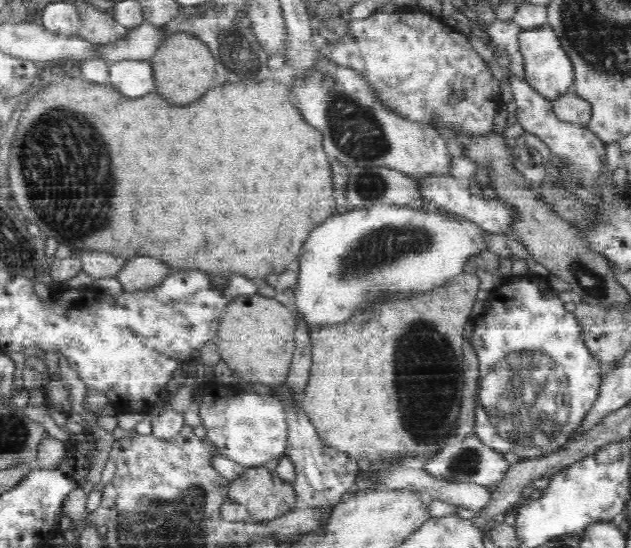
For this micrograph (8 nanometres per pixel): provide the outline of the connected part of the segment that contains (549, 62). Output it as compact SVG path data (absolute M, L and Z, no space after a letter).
M545 25L534 29L522 29L518 35L518 44L524 59L525 79L531 87L550 101L571 92L575 80L575 67L567 52L561 47L553 28Z

